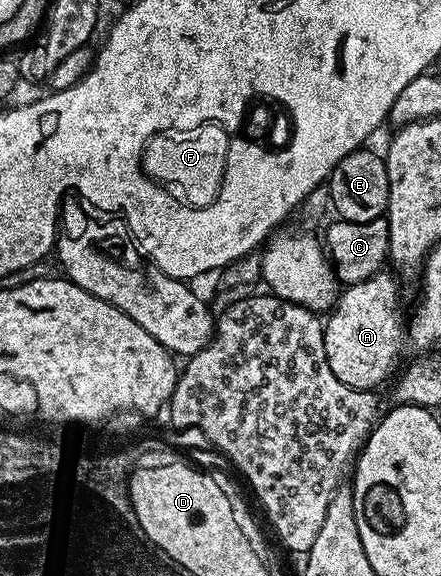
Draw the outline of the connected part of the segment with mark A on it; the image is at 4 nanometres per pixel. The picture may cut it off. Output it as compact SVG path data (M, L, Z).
M383 269L368 281L349 284L339 294L337 303L329 312L330 320L324 323L324 353L328 357L328 365L332 365L332 373L344 381L344 385L354 387L357 391L378 389L386 379L386 374L394 367L394 362L402 355L402 346L406 343L406 331L402 328L402 315L398 312L398 287L394 279Z

